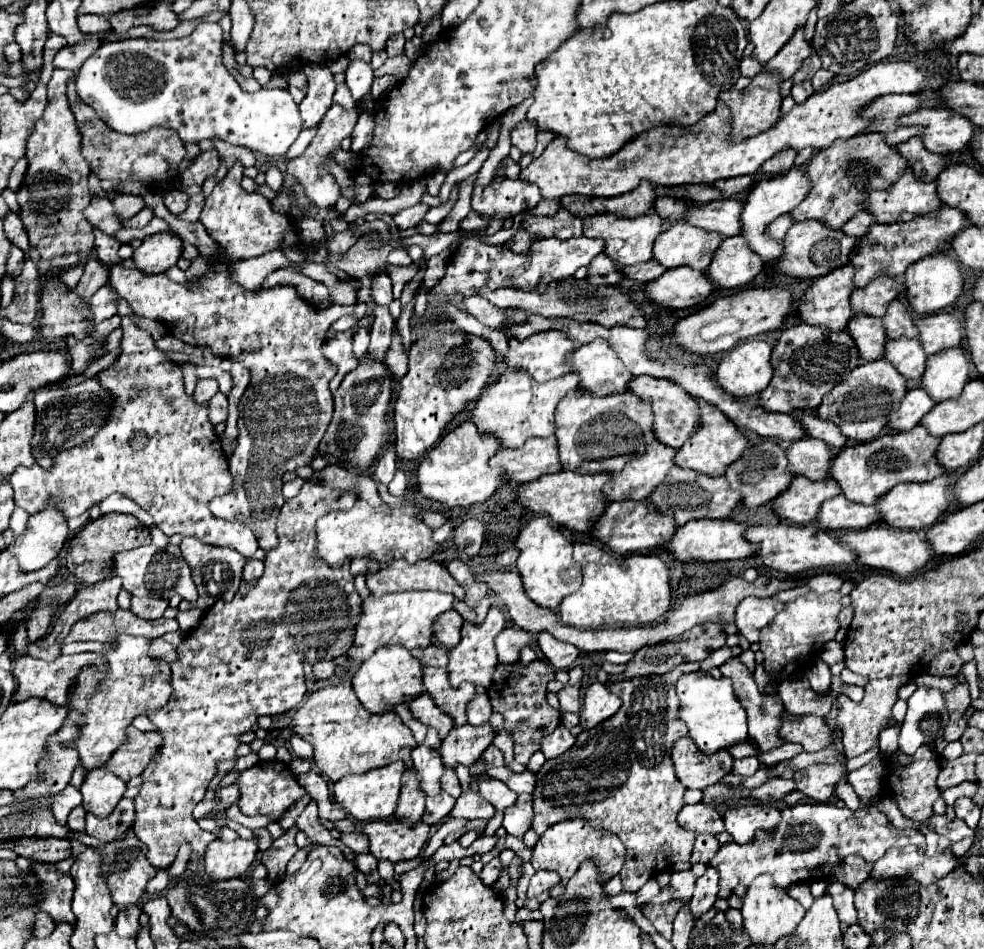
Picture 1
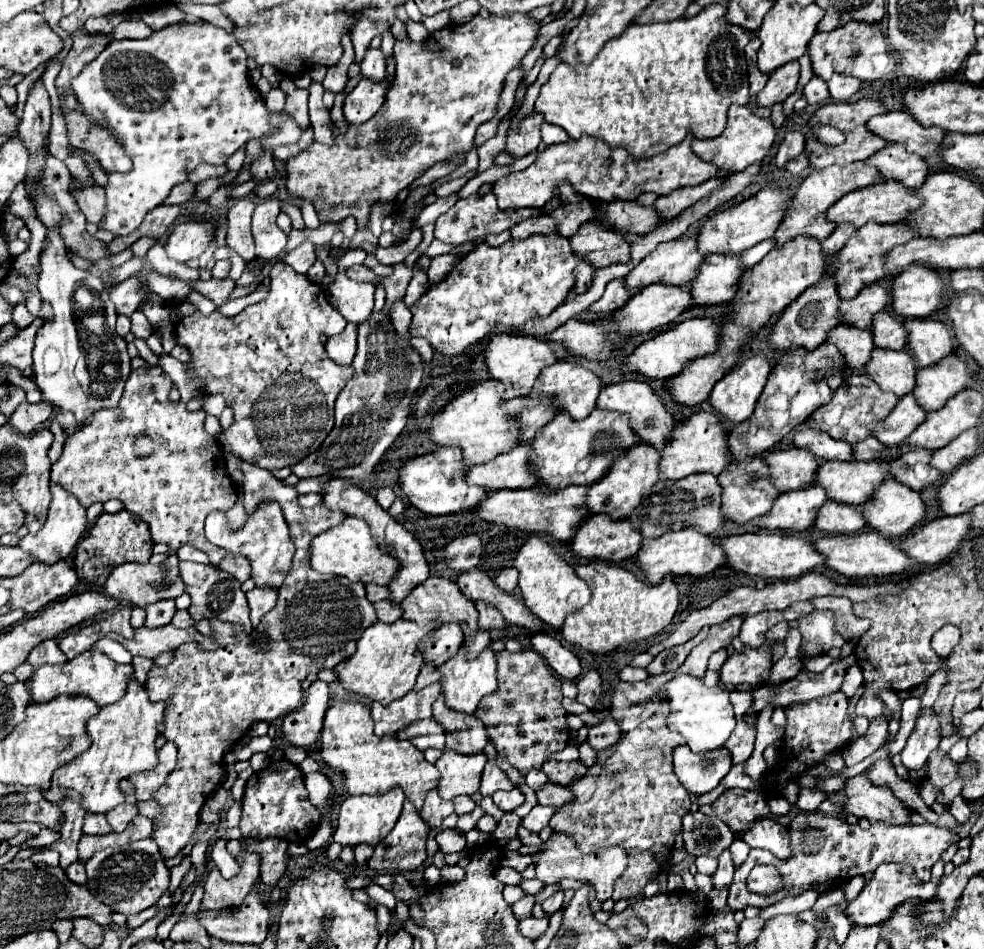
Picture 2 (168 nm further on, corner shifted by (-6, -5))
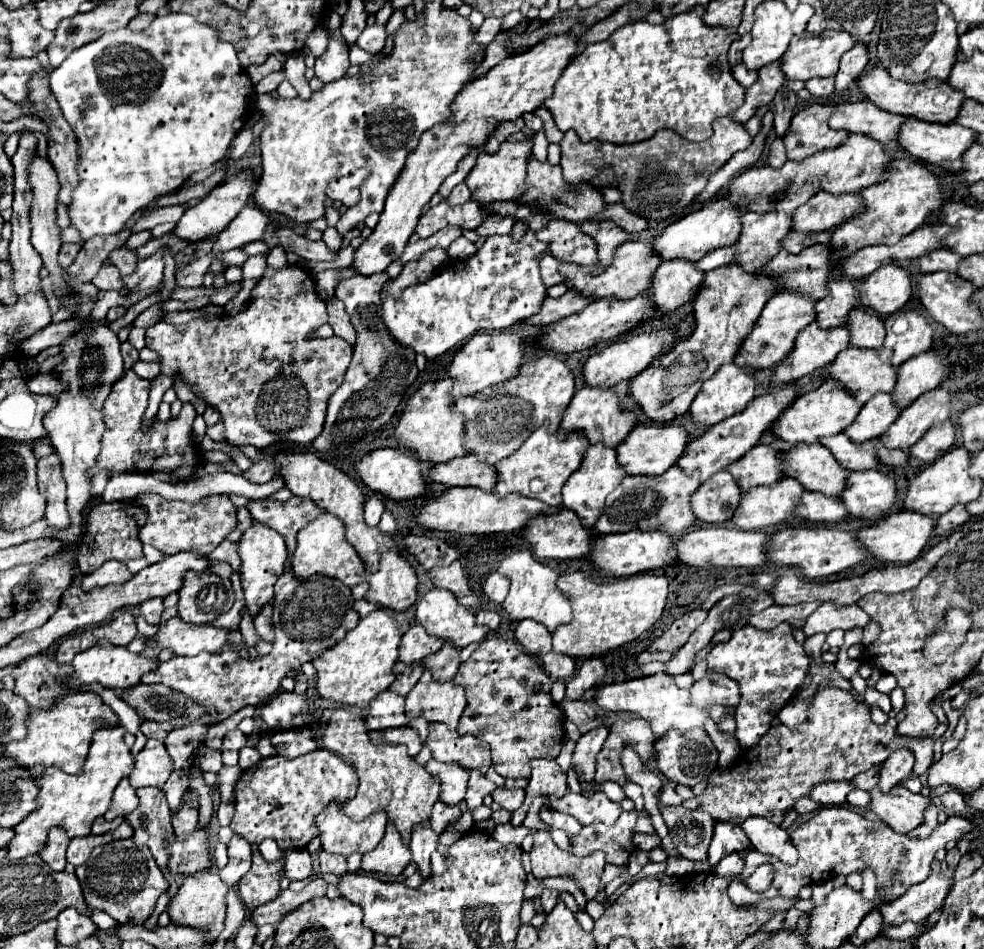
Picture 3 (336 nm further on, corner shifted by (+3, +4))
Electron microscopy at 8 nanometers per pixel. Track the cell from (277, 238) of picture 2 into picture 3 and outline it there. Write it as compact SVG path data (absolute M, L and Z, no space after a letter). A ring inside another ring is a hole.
M245 205L239 211L239 215L229 223L229 227L219 235L219 241L215 243L211 255L239 249L241 245L251 243L251 241L261 241L267 227L269 227L269 215L261 211L259 207Z

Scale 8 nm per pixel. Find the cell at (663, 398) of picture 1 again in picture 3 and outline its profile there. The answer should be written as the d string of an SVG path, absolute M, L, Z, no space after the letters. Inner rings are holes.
M585 385L583 389L579 389L569 407L567 407L567 415L563 415L563 423L559 427L559 435L565 435L567 431L577 431L581 429L591 443L611 443L611 447L617 447L619 443L623 443L627 439L627 435L631 433L631 429L637 425L635 413L633 411L625 411L619 407L619 393L615 391L615 387L593 387L593 385Z

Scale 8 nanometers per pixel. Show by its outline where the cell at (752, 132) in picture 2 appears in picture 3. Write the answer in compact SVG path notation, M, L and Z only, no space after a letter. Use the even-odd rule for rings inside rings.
M725 115L715 119L713 135L703 143L691 143L675 131L659 131L655 137L631 145L601 141L583 143L573 131L567 131L559 145L563 145L563 177L571 185L587 181L599 167L611 165L619 179L625 179L619 189L623 191L623 203L629 211L639 213L645 219L667 219L675 211L685 209L691 199L703 191L709 175L723 167L737 151L747 149L751 141L753 137L747 133L745 125Z

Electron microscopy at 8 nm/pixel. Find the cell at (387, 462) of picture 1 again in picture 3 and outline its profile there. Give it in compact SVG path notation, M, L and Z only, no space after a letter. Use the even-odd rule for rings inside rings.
M371 493L367 497L367 503L365 503L365 519L367 519L367 525L377 525L379 519L381 519L381 515L383 515L383 511L385 511L383 501L379 499L379 495Z

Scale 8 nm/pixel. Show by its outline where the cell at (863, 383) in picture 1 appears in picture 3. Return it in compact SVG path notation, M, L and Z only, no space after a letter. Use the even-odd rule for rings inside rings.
M827 379L821 387L799 395L799 399L779 417L773 431L777 437L789 443L815 443L819 437L831 437L843 433L859 415L863 403L859 403L839 381Z

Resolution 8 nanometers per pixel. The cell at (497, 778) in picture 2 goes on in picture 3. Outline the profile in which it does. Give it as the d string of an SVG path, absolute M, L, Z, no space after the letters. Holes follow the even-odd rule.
M473 769L471 777L469 777L469 789L467 789L467 795L465 795L467 807L471 809L471 807L483 805L485 795L493 793L495 789L497 789L497 785L493 781L489 781L479 769Z

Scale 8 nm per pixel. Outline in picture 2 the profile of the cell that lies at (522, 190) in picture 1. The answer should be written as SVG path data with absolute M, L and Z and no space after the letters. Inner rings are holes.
M492 192L486 194L486 196L474 194L470 198L458 200L448 212L438 216L434 236L438 240L446 242L446 244L458 246L458 244L462 244L466 240L472 240L472 238L482 238L482 236L488 236L488 234L500 234L509 229L513 224L519 223L522 219L527 219L531 216L538 216L538 210L532 210L532 212L527 208L500 210L496 206L496 196ZM512 212L516 212L516 216L513 216Z

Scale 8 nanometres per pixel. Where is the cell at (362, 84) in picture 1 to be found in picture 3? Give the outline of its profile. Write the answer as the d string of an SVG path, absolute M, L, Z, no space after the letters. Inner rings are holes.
M369 25L365 27L365 31L359 35L357 39L357 45L367 51L367 53L381 53L381 49L385 47L385 27L379 27L379 25Z

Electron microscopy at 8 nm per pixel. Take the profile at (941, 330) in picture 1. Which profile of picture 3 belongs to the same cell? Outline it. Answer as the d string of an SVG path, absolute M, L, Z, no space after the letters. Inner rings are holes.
M913 309L895 311L893 315L887 317L885 329L887 329L885 347L893 351L891 363L895 363L895 367L931 349L933 329L927 323L925 315L921 315L919 311Z

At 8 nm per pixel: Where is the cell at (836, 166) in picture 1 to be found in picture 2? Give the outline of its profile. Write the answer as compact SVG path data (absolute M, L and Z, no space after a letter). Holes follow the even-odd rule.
M852 162L848 166L828 166L824 170L814 170L810 176L806 176L806 180L800 184L798 192L794 194L794 200L788 208L788 212L784 212L784 220L780 222L780 228L774 234L776 246L786 244L788 240L794 240L796 236L812 236L814 240L824 240L830 236L830 232L834 230L836 224L826 220L826 210L830 204L834 204L836 200L840 200L844 194L856 190L856 188L866 188L880 182L878 170L872 166L866 166L864 162Z

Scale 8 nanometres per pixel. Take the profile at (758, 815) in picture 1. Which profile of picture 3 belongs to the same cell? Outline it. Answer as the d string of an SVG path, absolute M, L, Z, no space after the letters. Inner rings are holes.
M749 817L741 827L757 851L775 855L783 863L795 863L797 859L795 845L791 843L787 831L783 831L781 827L767 821L765 817Z

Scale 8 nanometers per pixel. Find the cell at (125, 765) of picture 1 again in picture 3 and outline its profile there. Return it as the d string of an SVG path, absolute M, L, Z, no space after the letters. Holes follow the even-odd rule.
M147 739L135 760L135 771L129 775L133 789L163 787L173 771L173 759L169 757L165 743L159 739Z

